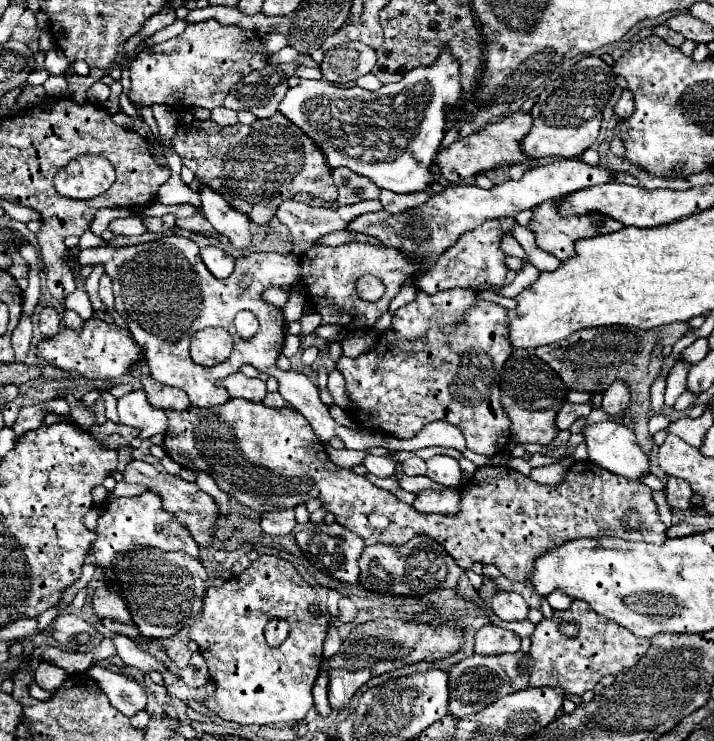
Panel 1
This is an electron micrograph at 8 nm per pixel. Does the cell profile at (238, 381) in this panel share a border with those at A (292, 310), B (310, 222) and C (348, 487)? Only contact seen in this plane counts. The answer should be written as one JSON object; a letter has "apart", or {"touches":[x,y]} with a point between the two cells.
{"A":"apart","B":"apart","C":{"touches":[246,399]}}

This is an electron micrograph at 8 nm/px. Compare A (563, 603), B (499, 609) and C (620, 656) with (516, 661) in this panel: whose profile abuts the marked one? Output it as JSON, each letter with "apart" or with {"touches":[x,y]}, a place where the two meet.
{"A":"apart","B":"apart","C":{"touches":[531,670]}}

